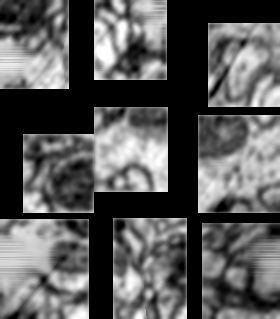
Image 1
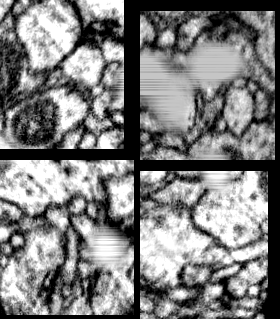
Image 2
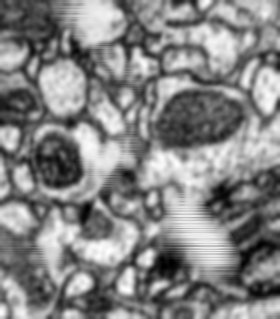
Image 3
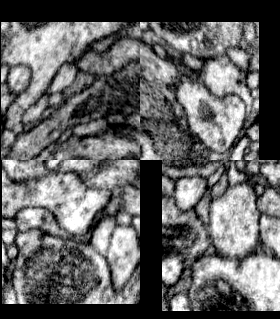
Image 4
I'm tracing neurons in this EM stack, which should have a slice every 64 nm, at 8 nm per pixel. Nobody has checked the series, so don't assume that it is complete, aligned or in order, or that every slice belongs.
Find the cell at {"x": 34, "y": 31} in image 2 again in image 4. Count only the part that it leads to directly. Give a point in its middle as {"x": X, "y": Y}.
{"x": 233, "y": 218}

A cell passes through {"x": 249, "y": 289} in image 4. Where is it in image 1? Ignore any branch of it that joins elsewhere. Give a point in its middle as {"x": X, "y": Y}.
{"x": 93, "y": 184}

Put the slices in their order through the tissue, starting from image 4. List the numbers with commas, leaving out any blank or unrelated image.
4, 3, 1, 2

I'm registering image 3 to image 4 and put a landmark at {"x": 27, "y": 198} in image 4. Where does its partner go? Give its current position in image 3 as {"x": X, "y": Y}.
{"x": 178, "y": 37}

